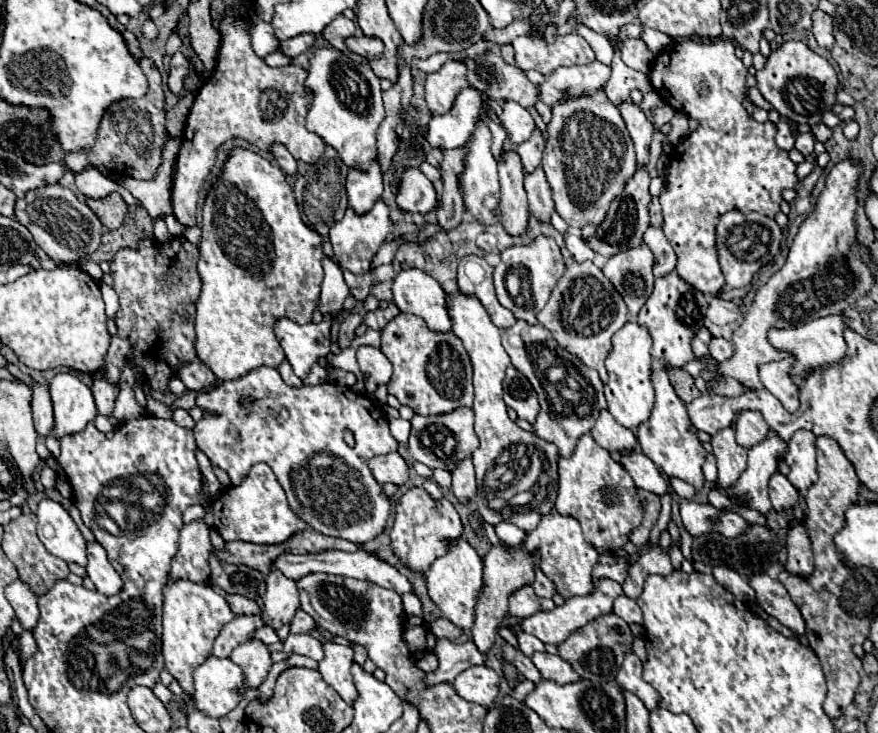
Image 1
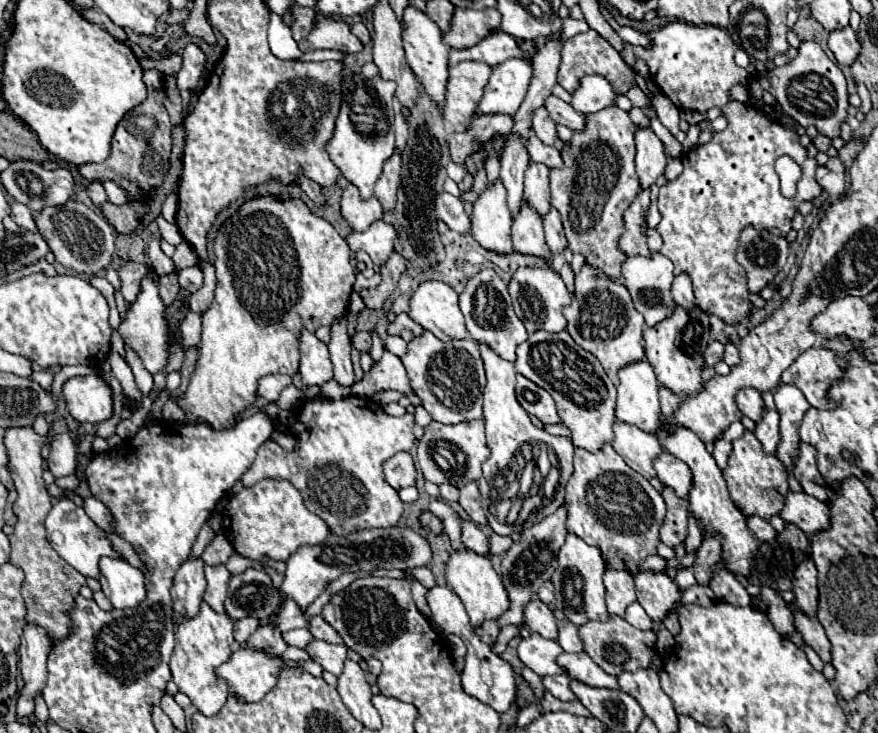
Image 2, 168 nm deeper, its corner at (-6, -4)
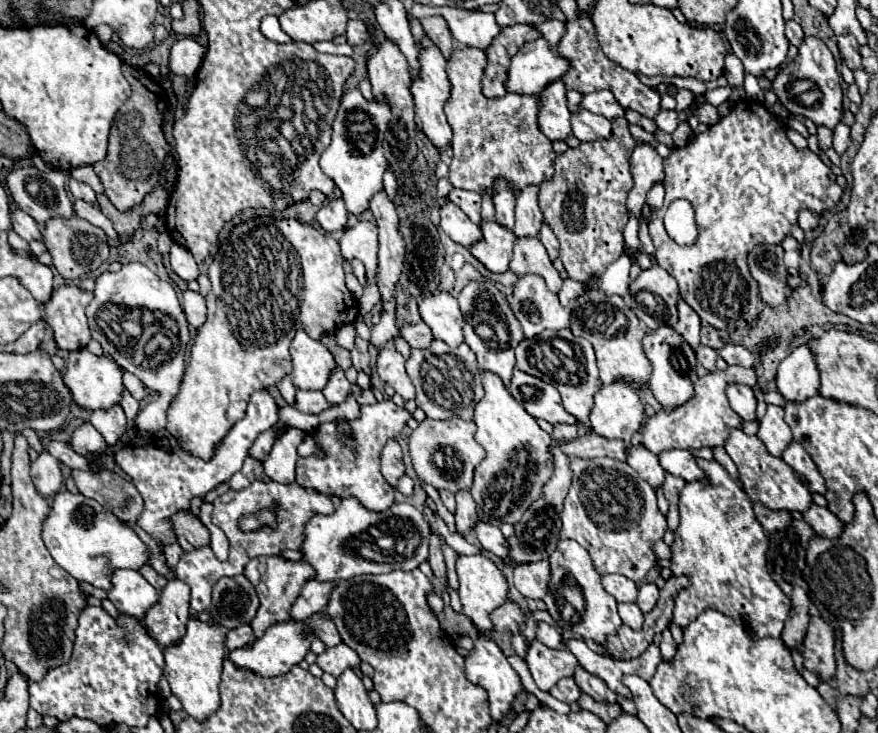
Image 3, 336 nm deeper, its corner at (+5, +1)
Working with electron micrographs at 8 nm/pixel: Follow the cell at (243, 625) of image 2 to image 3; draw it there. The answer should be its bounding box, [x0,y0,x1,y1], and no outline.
[225,624,255,652]

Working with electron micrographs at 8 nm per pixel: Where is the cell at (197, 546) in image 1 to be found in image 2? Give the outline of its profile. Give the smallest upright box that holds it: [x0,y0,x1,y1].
[176,557,206,617]

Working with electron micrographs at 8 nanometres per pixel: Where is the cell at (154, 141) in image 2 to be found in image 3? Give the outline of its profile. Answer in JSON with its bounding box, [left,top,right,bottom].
[93,64,169,210]

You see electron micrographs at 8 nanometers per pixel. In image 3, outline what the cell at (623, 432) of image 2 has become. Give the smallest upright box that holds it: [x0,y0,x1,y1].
[627,446,665,488]

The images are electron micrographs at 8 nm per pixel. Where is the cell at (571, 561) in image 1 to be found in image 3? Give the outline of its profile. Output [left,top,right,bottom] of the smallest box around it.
[543,540,621,642]

